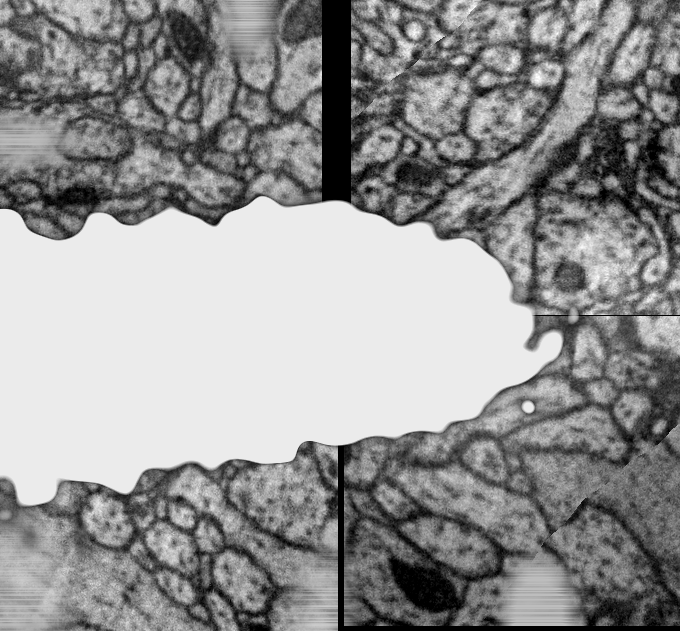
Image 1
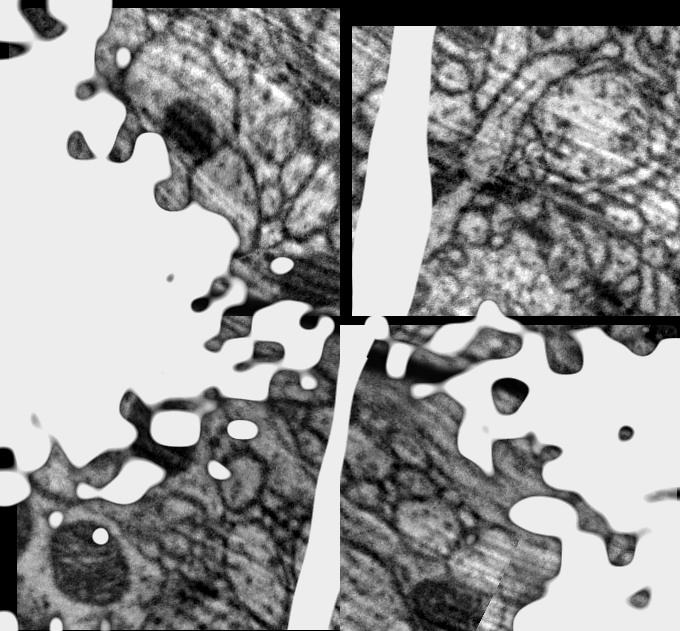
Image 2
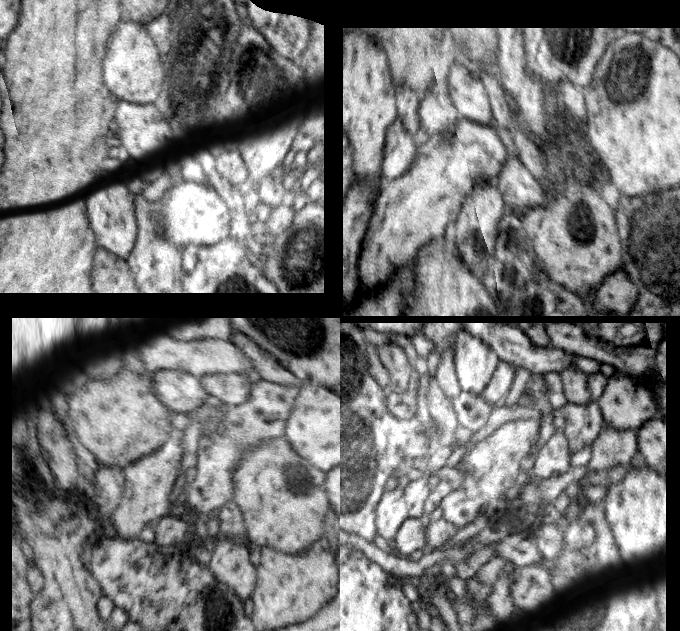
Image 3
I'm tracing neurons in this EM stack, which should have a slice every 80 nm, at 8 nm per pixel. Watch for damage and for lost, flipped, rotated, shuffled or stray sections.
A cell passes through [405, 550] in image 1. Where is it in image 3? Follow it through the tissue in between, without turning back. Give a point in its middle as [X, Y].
[280, 492]

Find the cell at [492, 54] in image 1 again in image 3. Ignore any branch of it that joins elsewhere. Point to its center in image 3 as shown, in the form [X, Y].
[180, 390]

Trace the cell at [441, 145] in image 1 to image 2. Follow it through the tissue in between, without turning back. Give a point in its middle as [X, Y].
[454, 75]

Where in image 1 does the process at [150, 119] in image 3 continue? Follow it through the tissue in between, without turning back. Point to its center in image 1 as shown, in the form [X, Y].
[247, 589]

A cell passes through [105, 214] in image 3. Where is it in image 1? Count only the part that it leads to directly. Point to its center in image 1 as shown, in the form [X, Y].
[105, 517]

